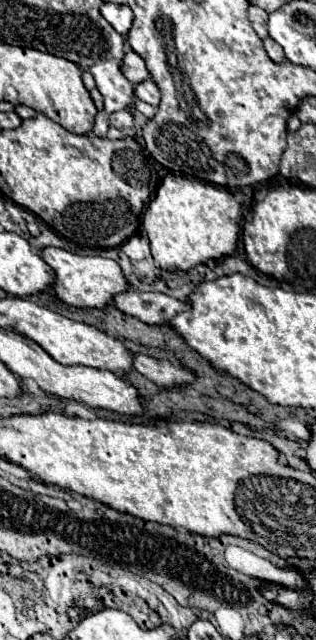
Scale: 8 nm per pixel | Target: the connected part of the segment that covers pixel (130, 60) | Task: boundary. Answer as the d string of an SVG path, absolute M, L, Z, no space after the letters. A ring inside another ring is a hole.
M125 49L125 57L121 61L121 73L135 85L139 81L147 81L149 73L145 67L145 61L133 51L133 49Z

